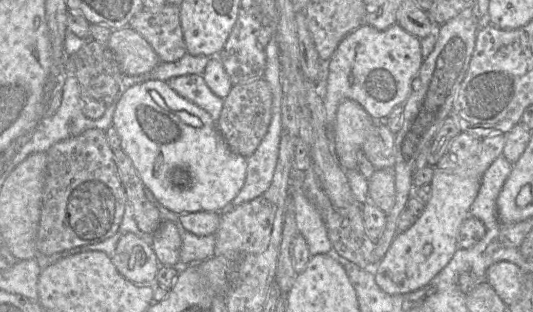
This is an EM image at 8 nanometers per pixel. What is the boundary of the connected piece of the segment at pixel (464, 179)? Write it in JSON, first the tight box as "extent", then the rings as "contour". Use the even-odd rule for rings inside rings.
{"extent":[374,133,506,295],"contour":[[[494,133],[481,139],[480,149],[476,161],[464,170],[445,173],[436,171],[430,182],[432,195],[425,205],[422,215],[405,232],[398,232],[393,239],[383,259],[374,267],[375,281],[386,293],[391,295],[406,294],[427,285],[451,260],[458,249],[457,236],[460,226],[470,214],[470,207],[474,202],[481,184],[484,172],[503,153],[506,134]]]}

